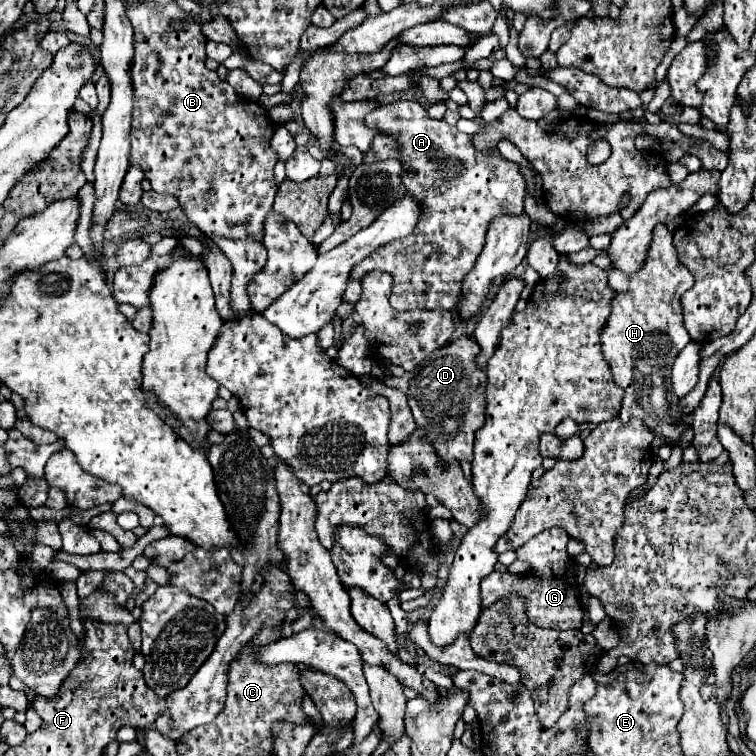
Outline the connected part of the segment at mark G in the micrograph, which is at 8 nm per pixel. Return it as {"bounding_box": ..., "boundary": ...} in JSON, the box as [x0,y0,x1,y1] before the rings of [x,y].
{"bounding_box":[482,528,582,628],"boundary":[[[550,528],[546,532],[540,532],[532,540],[528,540],[524,546],[516,550],[518,560],[526,560],[532,564],[530,574],[526,576],[514,576],[514,574],[502,574],[492,572],[482,580],[482,608],[488,606],[488,602],[496,602],[504,596],[508,596],[512,590],[520,592],[526,598],[526,612],[530,622],[534,622],[540,628],[580,628],[582,626],[582,606],[578,600],[578,582],[574,580],[574,568],[572,560],[566,552],[568,536],[564,530]]]}

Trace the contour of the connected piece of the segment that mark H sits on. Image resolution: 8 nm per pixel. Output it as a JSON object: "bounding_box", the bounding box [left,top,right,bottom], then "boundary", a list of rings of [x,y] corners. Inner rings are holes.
{"bounding_box":[602,224,694,446],"boundary":[[[658,224],[642,270],[622,274],[610,268],[608,284],[618,296],[612,302],[612,314],[602,332],[602,350],[614,380],[626,390],[618,418],[622,424],[628,424],[630,418],[642,420],[654,434],[662,436],[666,444],[672,446],[680,442],[682,434],[690,428],[690,420],[680,416],[680,400],[670,386],[670,366],[678,350],[690,340],[682,322],[680,296],[694,286],[694,276],[678,260],[672,232],[664,224]]]}

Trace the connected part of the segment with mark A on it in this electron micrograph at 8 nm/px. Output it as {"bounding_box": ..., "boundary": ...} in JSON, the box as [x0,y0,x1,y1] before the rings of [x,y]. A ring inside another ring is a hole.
{"bounding_box":[352,100,526,312],"boundary":[[[398,100],[380,106],[366,120],[370,126],[378,126],[380,132],[398,140],[406,192],[418,196],[422,202],[422,218],[414,234],[378,248],[352,270],[352,278],[362,280],[370,272],[388,272],[394,278],[392,308],[456,312],[462,278],[482,252],[490,222],[500,214],[524,212],[526,184],[520,166],[502,158],[498,150],[494,154],[478,154],[470,146],[468,134],[430,118],[426,108],[416,100]]]}

